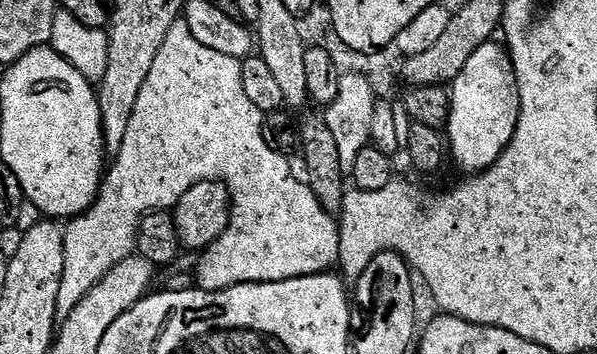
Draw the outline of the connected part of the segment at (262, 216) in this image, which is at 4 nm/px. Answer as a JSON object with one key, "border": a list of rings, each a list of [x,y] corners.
{"border":[[[177,22],[170,30],[167,47],[169,49],[173,48],[176,52],[165,50],[158,54],[158,58],[154,58],[154,66],[150,69],[149,76],[146,77],[146,83],[142,85],[142,94],[138,94],[138,106],[134,106],[134,118],[130,118],[130,130],[126,130],[126,142],[122,142],[122,150],[111,161],[110,171],[105,175],[100,185],[100,194],[97,196],[95,204],[84,214],[73,217],[65,225],[63,238],[65,269],[63,271],[62,290],[59,291],[58,296],[58,310],[56,311],[59,319],[66,319],[74,308],[82,302],[82,298],[95,285],[100,283],[114,266],[124,261],[127,256],[133,255],[134,246],[130,241],[130,228],[139,227],[140,221],[149,212],[175,209],[176,203],[182,198],[182,194],[186,194],[186,190],[190,190],[190,186],[207,180],[218,180],[221,184],[226,185],[232,199],[232,217],[228,223],[228,229],[209,248],[203,249],[202,256],[204,256],[204,261],[201,264],[199,261],[198,264],[198,272],[200,268],[200,281],[198,281],[198,284],[203,291],[221,292],[239,284],[261,284],[262,282],[278,282],[279,280],[289,280],[290,278],[302,278],[303,276],[313,276],[319,272],[326,272],[337,267],[340,259],[340,226],[337,217],[320,205],[318,198],[314,198],[314,194],[308,189],[307,183],[299,175],[296,177],[292,173],[293,161],[277,152],[270,143],[269,137],[266,135],[265,113],[256,109],[254,102],[250,102],[250,97],[246,95],[246,90],[242,90],[241,61],[230,58],[226,54],[218,54],[214,50],[202,46],[202,42],[198,42],[198,38],[189,36],[188,26],[183,22]]]}

